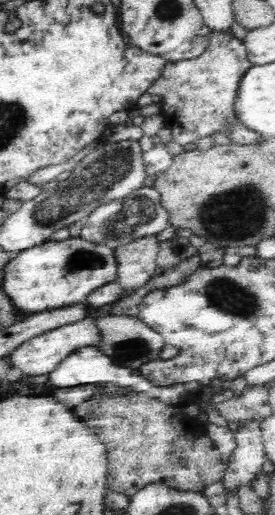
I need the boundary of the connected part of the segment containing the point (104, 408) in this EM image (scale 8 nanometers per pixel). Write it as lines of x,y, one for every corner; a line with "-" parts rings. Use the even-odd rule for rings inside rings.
130,391
130,393
126,392
122,395
112,395
112,397
108,397
108,395
94,395
94,399
88,399
88,401
80,403
78,407
74,407
74,413
76,413
86,425
90,425
90,429
94,429
94,433
98,433
98,437
102,443
106,443
105,447
108,449
108,487
116,493
126,497
132,497
134,494
138,493
140,489
145,488
150,484
165,485
167,488
172,488
181,492
202,492
208,485
223,481
227,466
222,463
220,452
215,451
214,442
212,442
209,437
206,437
206,435
193,437
189,434
194,425
192,425
189,416
179,406
163,404
158,400
148,397
145,393

